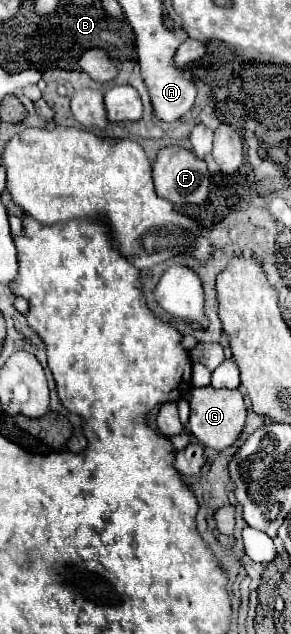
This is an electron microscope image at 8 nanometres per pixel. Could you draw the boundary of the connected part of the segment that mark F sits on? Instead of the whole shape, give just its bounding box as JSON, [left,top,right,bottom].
[153,146,209,206]

